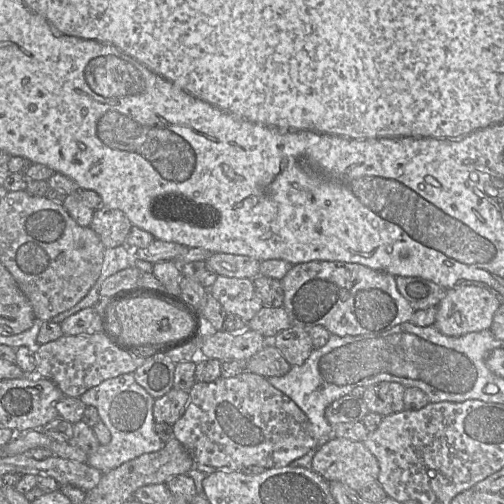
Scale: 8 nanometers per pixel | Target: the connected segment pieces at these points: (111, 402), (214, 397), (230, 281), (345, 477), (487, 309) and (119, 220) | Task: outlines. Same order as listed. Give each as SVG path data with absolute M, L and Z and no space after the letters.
M133 373L103 381L81 395L80 400L86 406L94 406L98 410L101 420L111 433L111 441L107 445L100 445L96 452L88 456L86 462L103 474L143 454L156 452L164 447L165 443L154 429L155 399L140 386Z
M245 370L234 377L221 377L210 383L196 382L189 394L185 413L173 425L173 433L195 463L222 471L244 471L251 466L281 468L317 447L314 428L306 414L261 375Z
M218 275L209 289L227 314L234 314L249 323L264 307L253 279Z
M338 437L316 451L311 468L328 482L340 482L356 492L379 475L378 461L363 442Z
M461 284L447 290L437 305L433 325L450 337L488 330L500 305L500 300L489 290L475 284Z
M103 206L93 213L90 227L106 248L126 245L132 223L124 212Z

